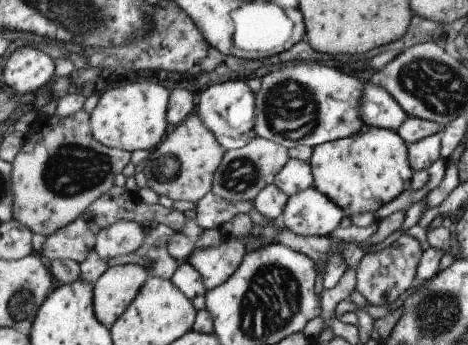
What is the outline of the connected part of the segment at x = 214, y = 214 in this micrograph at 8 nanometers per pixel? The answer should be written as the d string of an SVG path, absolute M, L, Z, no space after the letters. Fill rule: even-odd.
M211 192L197 203L197 208L195 208L198 215L196 222L199 227L205 230L215 227L219 228L219 226L230 221L234 216L249 212L251 207L252 201L232 203Z

